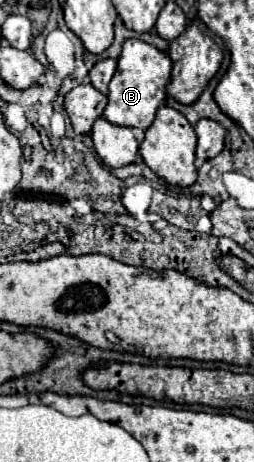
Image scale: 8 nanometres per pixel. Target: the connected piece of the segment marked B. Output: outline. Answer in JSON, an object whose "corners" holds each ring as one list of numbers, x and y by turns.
{"corners":[[127,40,123,44,123,52,117,62,117,70,109,82,109,104,103,112,103,118,107,118,111,124,117,126,129,126,147,130,157,114,157,108,165,100,165,86,169,82,171,74,171,58,157,50,155,46,143,42,143,40]]}

